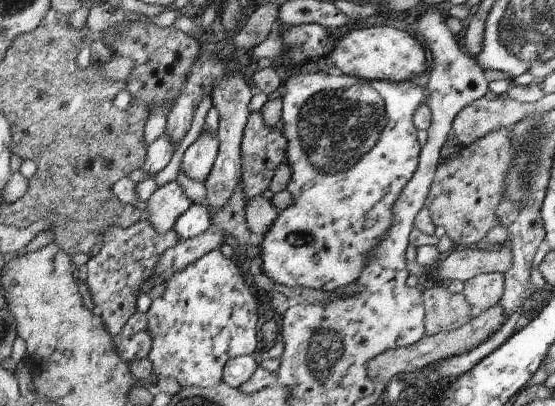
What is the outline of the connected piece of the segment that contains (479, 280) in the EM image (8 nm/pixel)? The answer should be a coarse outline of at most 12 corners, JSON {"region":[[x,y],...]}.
{"region":[[479,273],[463,296],[482,311],[499,304],[501,273]]}

